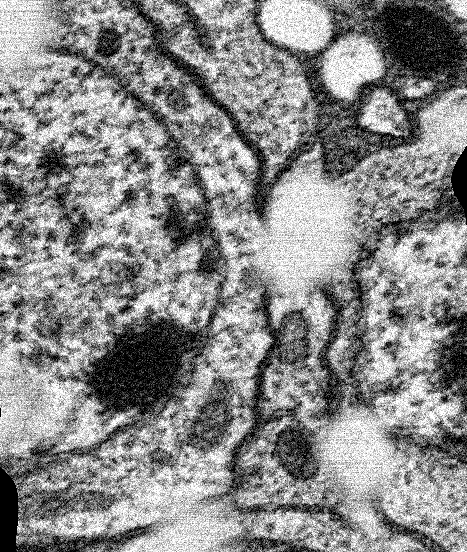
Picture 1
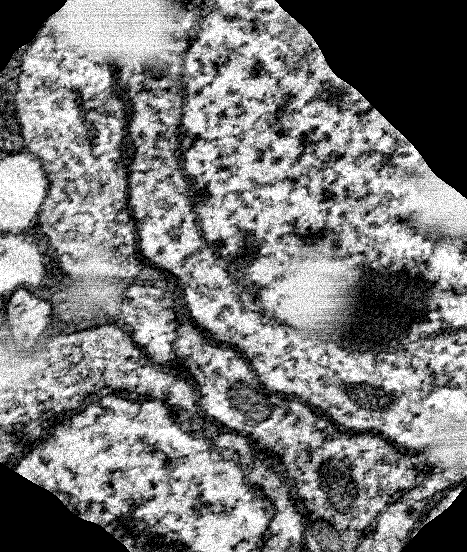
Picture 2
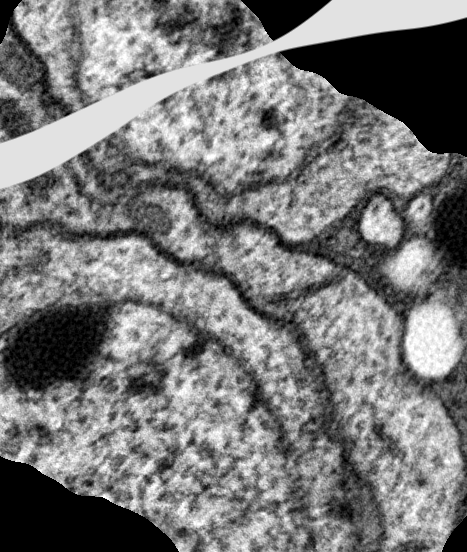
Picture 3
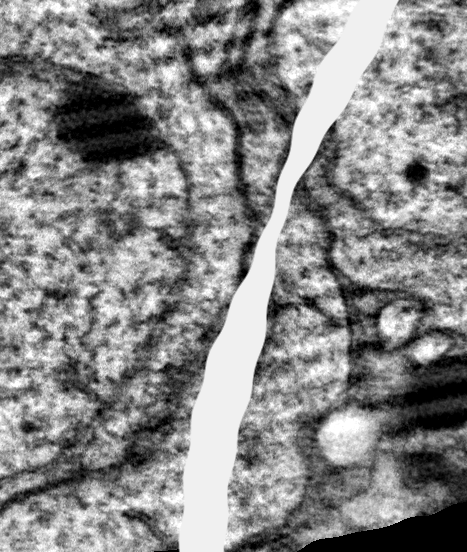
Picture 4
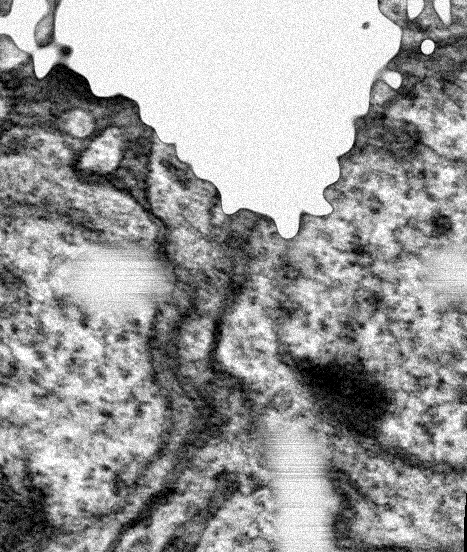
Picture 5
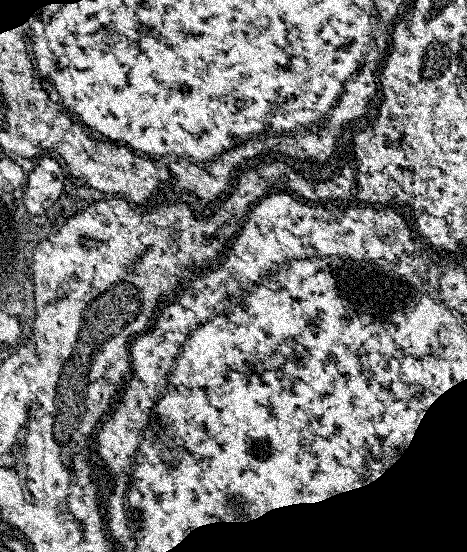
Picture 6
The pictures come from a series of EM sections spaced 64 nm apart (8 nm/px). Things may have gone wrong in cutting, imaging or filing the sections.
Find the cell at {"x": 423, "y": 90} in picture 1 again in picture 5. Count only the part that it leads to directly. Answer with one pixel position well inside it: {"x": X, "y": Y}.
{"x": 80, "y": 124}

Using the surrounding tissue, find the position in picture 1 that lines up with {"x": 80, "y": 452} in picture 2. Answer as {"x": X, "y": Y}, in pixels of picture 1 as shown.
{"x": 445, "y": 243}

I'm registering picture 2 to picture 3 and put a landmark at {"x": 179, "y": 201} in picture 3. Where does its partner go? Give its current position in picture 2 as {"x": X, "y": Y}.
{"x": 216, "y": 404}

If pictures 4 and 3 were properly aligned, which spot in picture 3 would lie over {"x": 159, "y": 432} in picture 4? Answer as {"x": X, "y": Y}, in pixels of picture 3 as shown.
{"x": 348, "y": 477}

